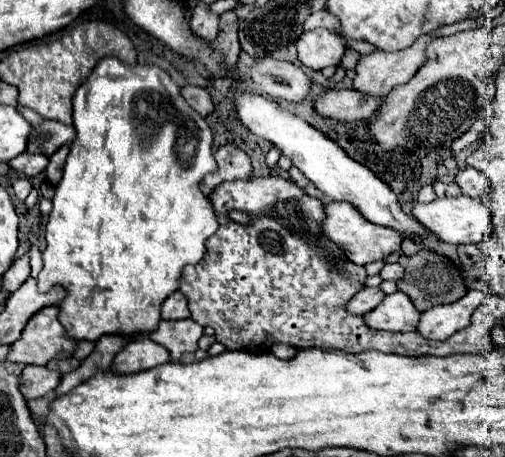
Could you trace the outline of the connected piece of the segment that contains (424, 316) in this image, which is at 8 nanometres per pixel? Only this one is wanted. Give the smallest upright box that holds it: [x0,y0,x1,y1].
[416,290,484,340]

